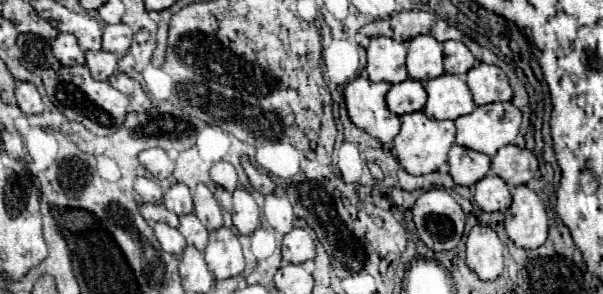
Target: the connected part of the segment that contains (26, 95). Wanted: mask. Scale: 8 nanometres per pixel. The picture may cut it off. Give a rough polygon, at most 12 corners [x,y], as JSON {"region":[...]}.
{"region":[[18,82],[16,100],[24,114],[44,110],[36,86]]}

